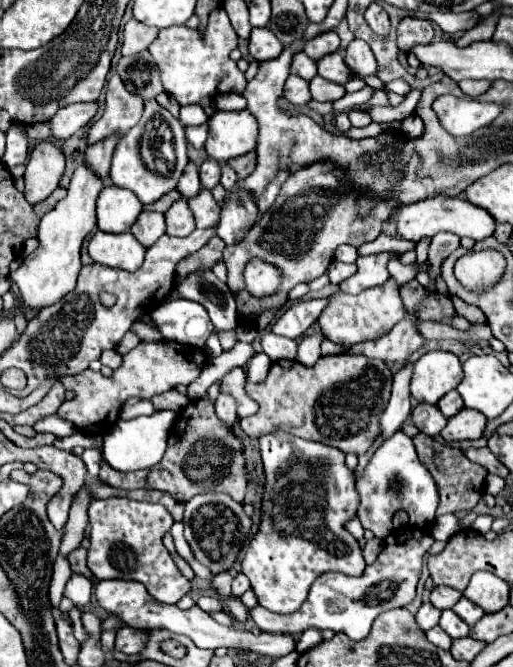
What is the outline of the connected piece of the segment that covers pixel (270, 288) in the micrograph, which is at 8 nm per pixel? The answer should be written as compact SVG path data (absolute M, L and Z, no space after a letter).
M251 258L245 266L245 286L251 296L265 298L273 296L283 282L283 272L265 260Z

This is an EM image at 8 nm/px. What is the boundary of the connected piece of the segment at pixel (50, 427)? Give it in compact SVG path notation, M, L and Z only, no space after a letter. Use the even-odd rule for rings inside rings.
M49 416L49 418L43 418L41 422L37 422L35 426L33 426L37 432L53 432L55 436L59 436L59 438L63 438L63 436L71 436L73 432L75 432L75 428L73 428L73 424L69 424L67 420L61 420L59 416Z

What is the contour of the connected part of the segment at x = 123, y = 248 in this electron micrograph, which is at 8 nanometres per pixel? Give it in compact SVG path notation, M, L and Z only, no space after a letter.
M97 232L91 238L87 250L93 262L131 272L143 264L143 256L147 248L139 244L131 232L125 232L125 234Z

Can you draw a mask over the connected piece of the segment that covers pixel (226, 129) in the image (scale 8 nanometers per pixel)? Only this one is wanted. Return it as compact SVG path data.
M249 110L215 112L209 120L207 154L217 162L249 154L257 148L259 126Z

